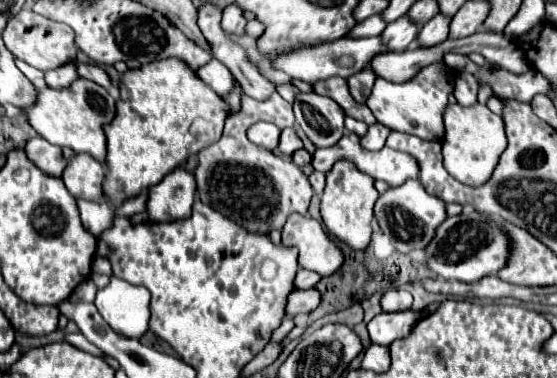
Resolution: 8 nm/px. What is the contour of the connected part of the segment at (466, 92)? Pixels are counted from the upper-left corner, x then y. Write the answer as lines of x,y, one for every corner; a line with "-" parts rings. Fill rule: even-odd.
460,73
456,77
456,89
454,89
454,97
460,105
470,107
476,103
476,93
478,93
478,81
474,75
470,73

